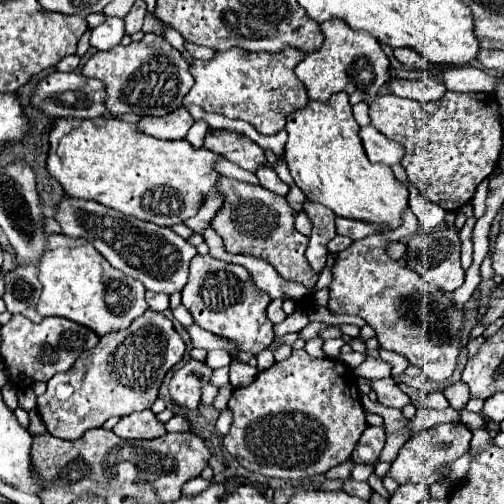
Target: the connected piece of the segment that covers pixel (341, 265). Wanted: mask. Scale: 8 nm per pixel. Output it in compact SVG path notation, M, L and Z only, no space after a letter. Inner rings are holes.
M410 207L403 214L403 221L404 223L398 229L390 231L390 233L382 233L382 235L354 241L348 249L338 253L338 261L332 269L334 281L330 283L328 309L336 311L336 313L344 313L344 315L358 315L358 317L366 319L366 323L376 329L376 337L378 337L382 349L402 353L410 363L418 365L430 381L442 381L442 379L450 377L452 369L456 367L456 359L460 353L458 331L460 331L464 315L452 307L448 293L442 293L438 287L428 285L426 281L422 281L422 277L418 277L418 273L406 269L400 261L394 261L384 253L384 247L388 241L395 241L398 238L417 233L418 219Z

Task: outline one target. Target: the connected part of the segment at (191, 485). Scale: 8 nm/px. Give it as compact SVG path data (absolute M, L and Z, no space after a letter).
M197 476L182 487L182 495L197 495L206 489L210 484L210 481L203 479L201 476Z

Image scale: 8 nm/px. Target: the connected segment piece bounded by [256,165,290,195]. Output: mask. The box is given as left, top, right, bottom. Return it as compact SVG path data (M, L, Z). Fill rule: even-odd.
M260 165L256 169L256 177L260 179L262 187L266 187L266 189L278 193L278 195L288 195L288 191L290 191L288 185L278 177L278 173L272 167L268 167L268 165Z

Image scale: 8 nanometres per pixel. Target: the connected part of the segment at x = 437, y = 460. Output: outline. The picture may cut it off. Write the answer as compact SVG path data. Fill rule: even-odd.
M438 423L430 429L418 431L402 445L398 457L390 465L388 477L394 477L400 485L404 485L404 483L428 483L428 485L432 485L436 481L442 481L440 467L462 457L470 449L470 445L468 445L470 439L472 439L472 431L464 423Z

